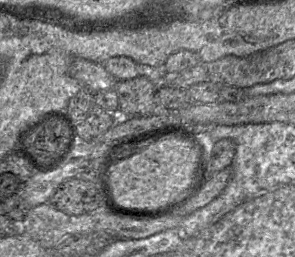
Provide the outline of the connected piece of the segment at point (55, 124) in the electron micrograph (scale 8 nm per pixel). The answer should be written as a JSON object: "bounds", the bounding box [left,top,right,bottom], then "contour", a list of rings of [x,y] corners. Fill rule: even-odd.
{"bounds":[23,117,70,165],"contour":[[[49,117],[29,130],[23,137],[23,147],[41,165],[53,163],[65,150],[70,130],[61,118]]]}

